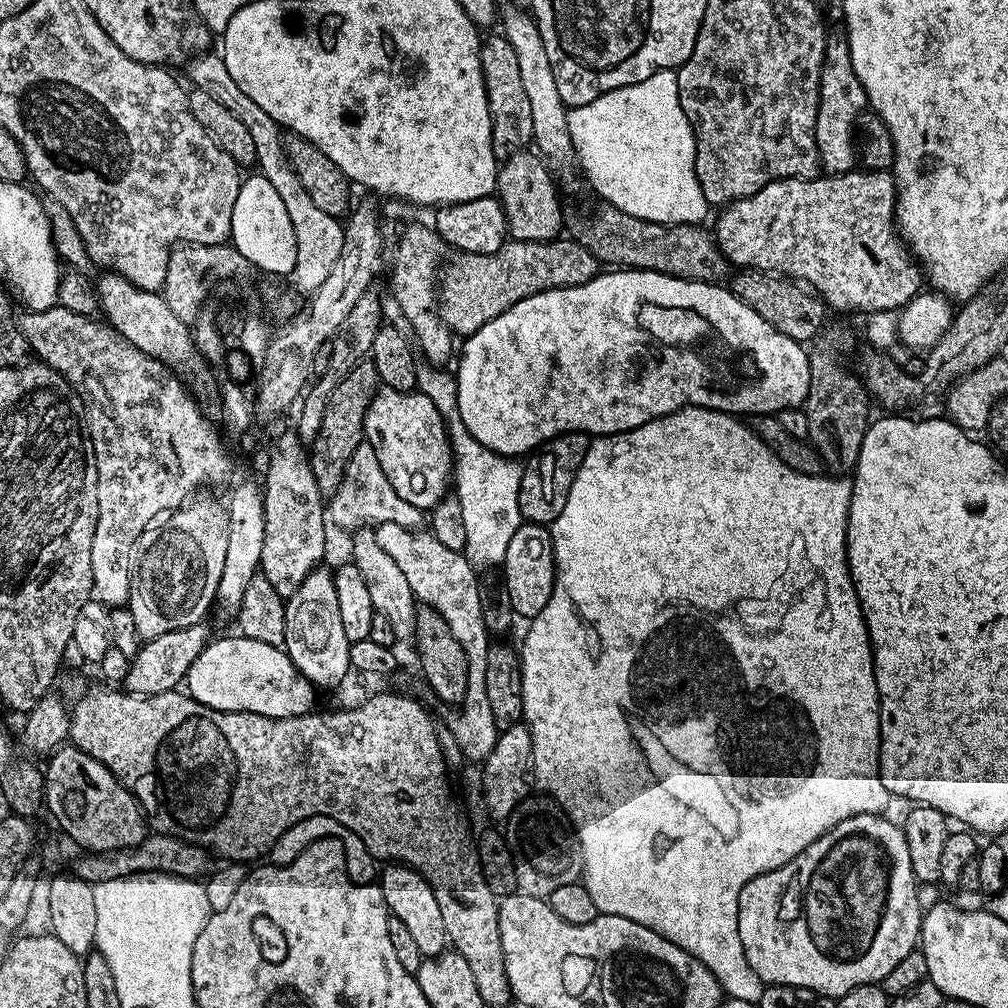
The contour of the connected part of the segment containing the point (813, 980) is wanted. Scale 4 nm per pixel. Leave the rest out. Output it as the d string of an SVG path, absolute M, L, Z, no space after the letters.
M858 814L838 822L822 838L810 842L798 858L786 862L786 866L778 866L778 870L770 870L766 874L758 874L746 886L742 886L742 894L738 898L738 938L742 942L742 950L746 950L746 962L754 974L766 986L773 984L789 984L795 988L814 990L823 996L833 998L854 990L854 986L863 984L880 984L906 954L910 954L920 939L920 921L922 911L918 906L917 882L914 878L914 870L910 870L910 850L906 846L906 834L899 823L887 820L887 815Z

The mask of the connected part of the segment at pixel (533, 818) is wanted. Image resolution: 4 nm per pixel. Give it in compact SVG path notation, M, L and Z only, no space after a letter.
M530 794L517 808L509 814L506 823L503 825L502 833L508 840L510 854L513 855L514 869L517 874L517 886L523 895L539 896L547 898L554 894L562 886L570 886L581 879L584 871L584 859L580 849L580 840L576 836L576 830L572 821L564 813L564 809L547 794Z

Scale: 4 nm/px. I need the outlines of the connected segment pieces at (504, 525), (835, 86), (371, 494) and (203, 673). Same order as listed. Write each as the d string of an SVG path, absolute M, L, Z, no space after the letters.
M420 360L416 363L416 388L438 406L448 429L448 439L453 453L454 494L462 509L465 523L466 546L463 553L477 572L489 571L503 565L510 539L524 521L518 506L524 464L515 457L498 455L486 449L473 436L465 433L464 423L458 414L457 386L451 371Z
M829 27L824 37L824 53L822 54L822 74L820 75L820 93L818 94L818 118L814 126L814 138L816 139L816 149L818 150L818 158L820 159L820 167L829 176L843 176L845 172L853 171L857 167L856 164L856 144L858 148L858 136L856 140L856 119L860 116L860 111L863 108L869 107L868 99L866 98L866 90L862 86L862 82L858 82L858 74L854 74L854 66L850 62L850 42L848 41L847 31L843 27Z
M363 442L354 450L345 468L341 484L327 501L326 520L331 527L333 524L336 528L349 530L386 522L394 522L403 528L416 530L423 525L420 524L423 520L425 523L426 516L421 509L410 506L410 502L398 498L394 486L390 486L386 474L382 474L382 466L378 466L378 454L374 454L372 447Z
M239 634L213 639L198 654L186 677L186 691L214 710L253 712L270 718L304 716L313 711L317 689L295 668L283 647L266 646Z

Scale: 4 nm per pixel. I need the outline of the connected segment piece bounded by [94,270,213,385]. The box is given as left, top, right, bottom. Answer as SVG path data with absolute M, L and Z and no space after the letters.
M108 270L103 275L100 281L95 281L94 287L99 300L99 311L105 316L103 319L107 325L117 335L123 336L126 342L142 350L142 354L161 360L167 368L183 377L189 385L208 383L213 373L209 371L208 362L196 347L193 331L170 310L163 295L160 292L147 292L136 288L117 272Z

